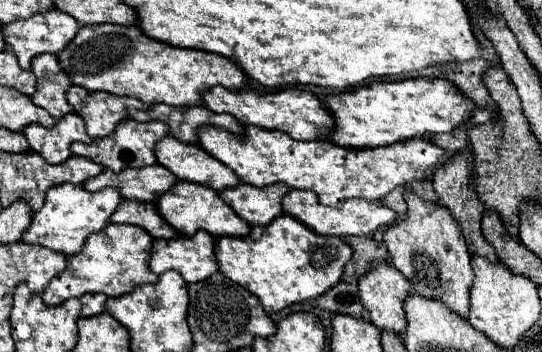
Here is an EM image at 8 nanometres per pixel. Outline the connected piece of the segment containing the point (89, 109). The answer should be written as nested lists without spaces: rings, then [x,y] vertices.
[[[73,85],[67,91],[67,101],[75,109],[75,113],[85,119],[87,133],[93,139],[109,137],[119,123],[129,119],[129,107],[147,109],[147,105],[135,97],[119,97],[105,91],[89,91],[79,85]]]

